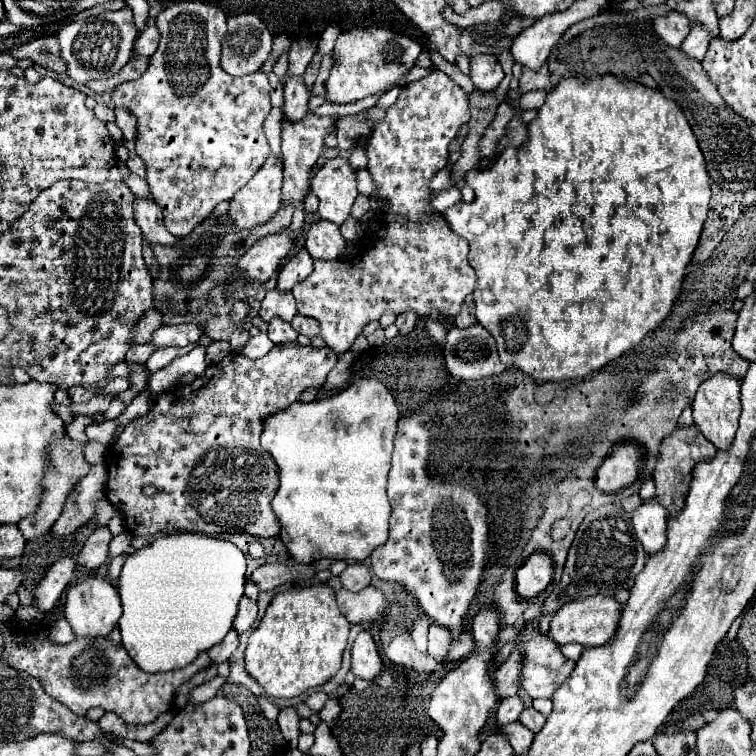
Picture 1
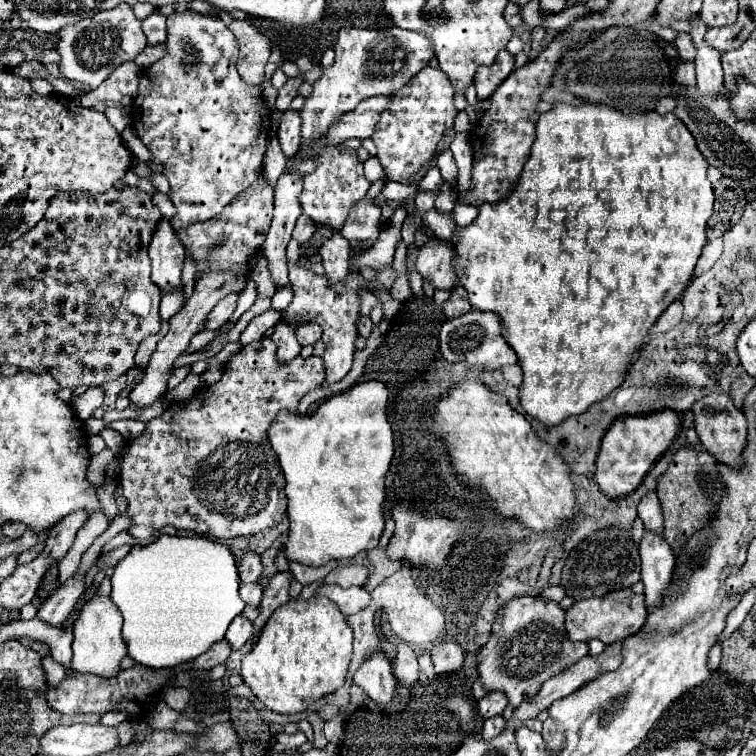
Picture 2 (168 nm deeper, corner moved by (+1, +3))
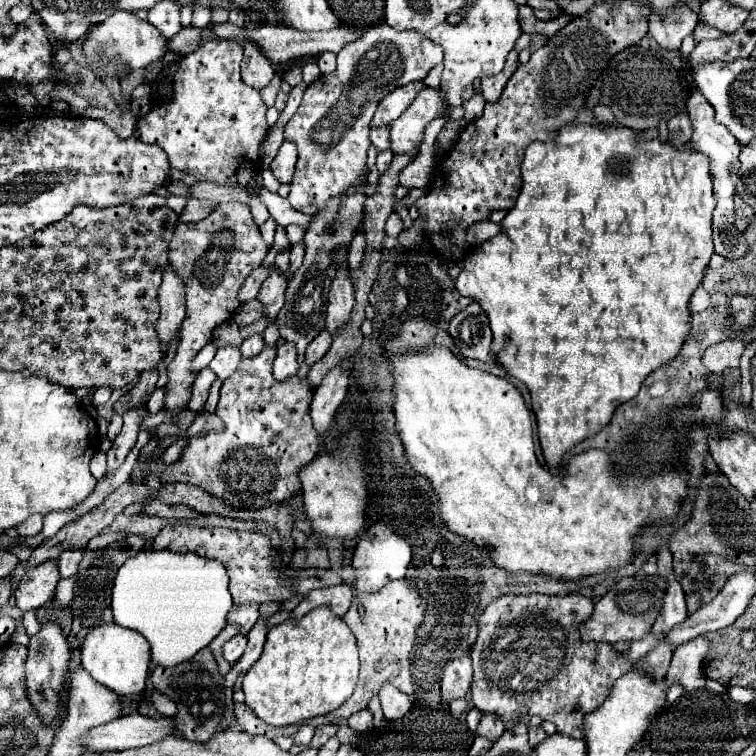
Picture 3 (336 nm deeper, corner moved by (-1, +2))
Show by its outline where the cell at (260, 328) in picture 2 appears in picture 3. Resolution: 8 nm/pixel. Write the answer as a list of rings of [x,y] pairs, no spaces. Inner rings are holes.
[[[254,334],[254,336],[250,336],[250,338],[246,338],[244,342],[242,342],[242,346],[240,346],[240,354],[242,354],[242,358],[252,358],[252,356],[256,356],[256,354],[260,354],[260,350],[264,348],[264,340],[262,340],[262,336],[258,336],[258,334]]]

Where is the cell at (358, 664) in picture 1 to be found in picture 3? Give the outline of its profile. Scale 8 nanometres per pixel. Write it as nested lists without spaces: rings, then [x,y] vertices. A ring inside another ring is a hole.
[[[384,684],[378,696],[380,696],[386,720],[400,720],[412,708],[412,702],[408,700],[408,696],[390,684]]]

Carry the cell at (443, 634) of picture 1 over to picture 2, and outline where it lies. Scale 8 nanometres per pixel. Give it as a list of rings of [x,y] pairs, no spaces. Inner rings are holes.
[[[440,641],[432,649],[432,663],[434,663],[436,675],[452,673],[452,671],[462,667],[464,651],[462,651],[462,647],[456,641]]]

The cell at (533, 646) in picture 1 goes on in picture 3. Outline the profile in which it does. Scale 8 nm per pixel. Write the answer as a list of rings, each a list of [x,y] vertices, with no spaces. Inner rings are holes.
[[[506,594],[506,596],[500,596],[496,600],[492,600],[484,612],[480,614],[478,618],[478,640],[476,644],[472,646],[470,650],[470,658],[472,658],[472,666],[474,666],[474,680],[472,680],[472,704],[474,708],[478,708],[482,714],[496,714],[502,722],[508,722],[508,720],[520,720],[520,714],[528,714],[528,716],[534,716],[538,714],[542,720],[548,720],[552,724],[556,724],[556,730],[560,734],[566,734],[566,736],[572,736],[572,738],[584,738],[584,716],[592,710],[596,710],[610,694],[612,690],[612,684],[628,674],[634,666],[628,666],[628,662],[624,662],[624,658],[616,658],[616,648],[612,644],[600,644],[600,642],[584,642],[578,634],[578,626],[582,624],[582,618],[580,614],[592,614],[594,610],[594,602],[586,596],[580,596],[580,594],[568,594],[568,596],[546,596],[546,594],[530,594],[530,596],[512,596],[512,594]]]

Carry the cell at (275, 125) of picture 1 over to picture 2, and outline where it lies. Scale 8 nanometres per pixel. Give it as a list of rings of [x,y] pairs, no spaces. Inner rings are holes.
[[[272,135],[268,141],[268,153],[264,157],[264,173],[270,179],[270,183],[274,185],[274,181],[278,181],[278,177],[284,173],[286,169],[286,157],[282,157],[282,149],[278,145],[278,137]]]

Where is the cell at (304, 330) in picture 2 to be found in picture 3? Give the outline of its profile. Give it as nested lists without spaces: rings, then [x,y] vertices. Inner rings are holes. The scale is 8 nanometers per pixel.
[[[322,330],[322,332],[308,344],[308,350],[306,350],[306,362],[308,362],[308,364],[318,362],[318,360],[328,352],[330,344],[332,344],[332,336],[330,336],[326,330]]]

